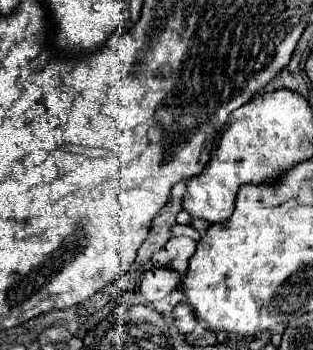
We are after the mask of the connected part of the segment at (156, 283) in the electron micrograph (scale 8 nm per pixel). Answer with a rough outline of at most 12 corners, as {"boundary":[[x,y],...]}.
{"boundary":[[171,266],[145,272],[141,294],[147,302],[169,296],[183,274]]}

